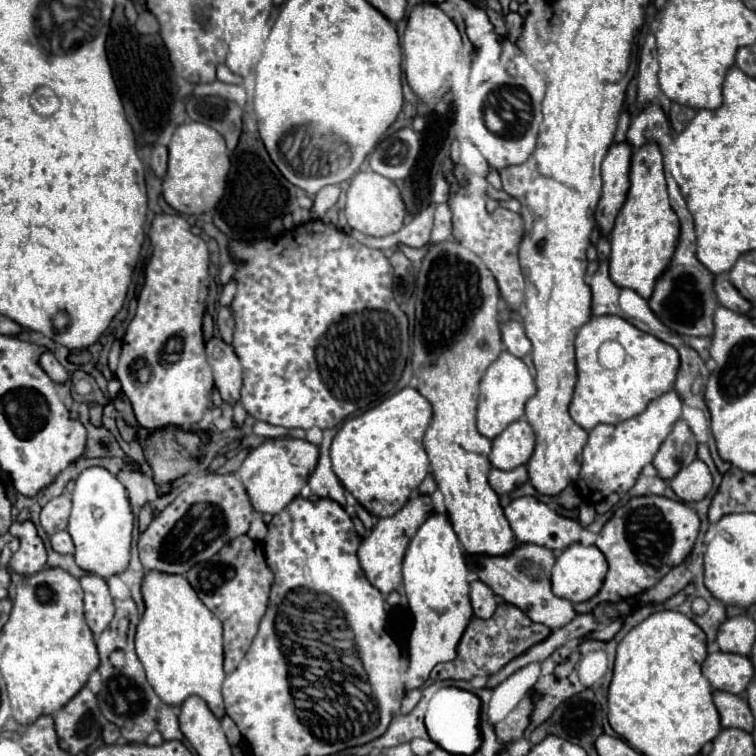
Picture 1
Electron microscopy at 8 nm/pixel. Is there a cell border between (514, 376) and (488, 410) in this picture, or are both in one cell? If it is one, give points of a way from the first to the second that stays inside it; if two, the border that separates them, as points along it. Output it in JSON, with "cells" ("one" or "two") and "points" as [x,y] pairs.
{"cells":"one","points":[[507,383]]}

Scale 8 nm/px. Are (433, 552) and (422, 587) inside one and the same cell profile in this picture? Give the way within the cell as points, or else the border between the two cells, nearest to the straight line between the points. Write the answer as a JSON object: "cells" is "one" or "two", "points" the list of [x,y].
{"cells":"one","points":[[442,559],[431,580]]}

